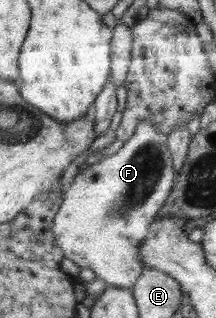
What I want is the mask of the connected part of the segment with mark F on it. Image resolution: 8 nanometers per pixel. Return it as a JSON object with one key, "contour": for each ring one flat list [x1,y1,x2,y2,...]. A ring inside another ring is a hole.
{"contour":[[147,119,137,126,133,136,124,142,118,152,104,156,98,163,84,166,80,170,63,193,64,201,54,218,55,244,62,248,65,258,79,268,91,269,106,286,134,286,146,270,138,248,149,233,149,226,155,220,157,210,163,206,174,185,176,170,169,151,165,133,162,133,151,119]]}

